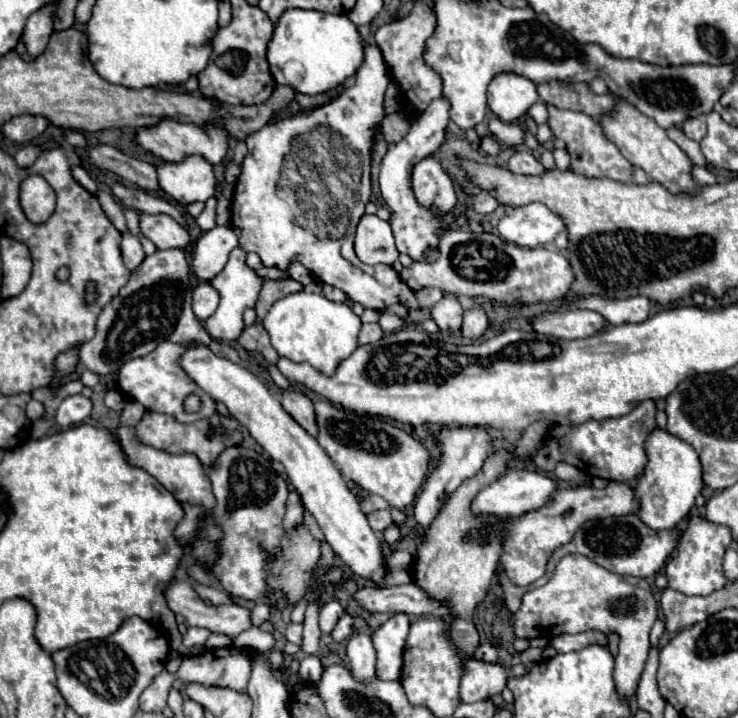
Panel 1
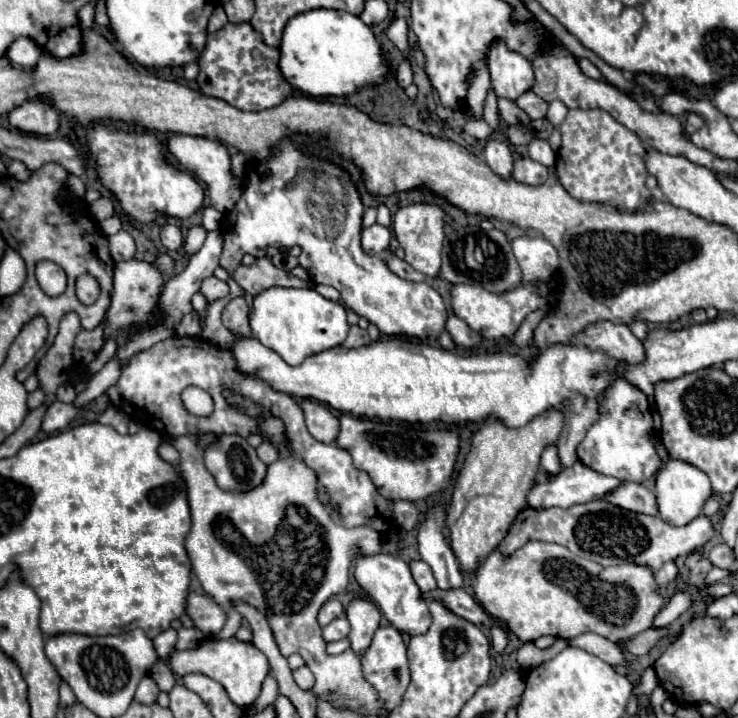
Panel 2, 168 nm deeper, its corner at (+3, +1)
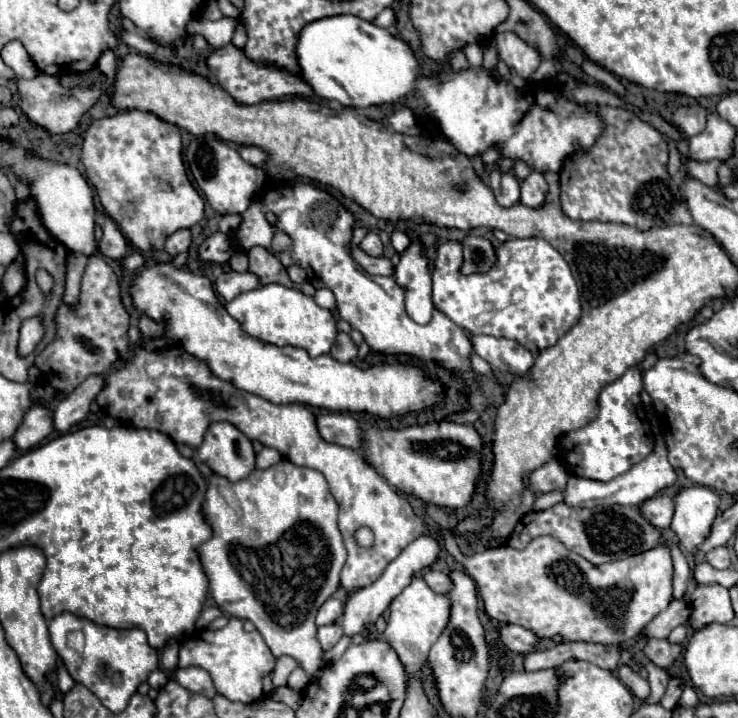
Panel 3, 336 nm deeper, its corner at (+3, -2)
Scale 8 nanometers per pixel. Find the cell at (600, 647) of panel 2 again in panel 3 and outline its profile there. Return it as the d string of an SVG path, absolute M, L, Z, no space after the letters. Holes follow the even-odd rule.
M622 665L622 667L618 667L618 675L620 675L620 679L628 685L628 689L638 697L638 699L646 699L648 697L648 693L650 693L650 685L648 685L648 681L646 679L642 679L630 665Z

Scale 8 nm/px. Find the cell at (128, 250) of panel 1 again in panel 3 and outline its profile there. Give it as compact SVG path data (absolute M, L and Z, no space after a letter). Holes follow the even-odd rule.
M104 219L102 231L104 231L104 235L102 235L102 241L98 243L100 253L108 259L120 261L126 255L126 249L128 249L126 237L120 233L120 229L116 227L116 223L112 219Z

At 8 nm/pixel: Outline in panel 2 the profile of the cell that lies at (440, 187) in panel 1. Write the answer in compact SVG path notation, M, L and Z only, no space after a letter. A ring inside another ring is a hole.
M412 204L410 208L400 208L394 214L394 234L406 252L406 262L414 270L418 270L430 278L434 278L440 270L440 250L442 250L442 240L444 240L444 218L446 218L446 212L438 204Z

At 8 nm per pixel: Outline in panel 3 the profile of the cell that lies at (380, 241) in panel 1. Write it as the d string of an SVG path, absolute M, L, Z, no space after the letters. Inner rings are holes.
M374 231L366 233L366 237L360 243L360 249L372 257L382 257L382 241L380 241L378 233L374 233Z

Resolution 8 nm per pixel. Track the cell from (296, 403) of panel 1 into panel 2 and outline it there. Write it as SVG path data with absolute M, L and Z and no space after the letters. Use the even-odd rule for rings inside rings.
M302 400L300 408L306 418L308 432L318 440L332 444L338 434L338 418L320 402L316 400Z

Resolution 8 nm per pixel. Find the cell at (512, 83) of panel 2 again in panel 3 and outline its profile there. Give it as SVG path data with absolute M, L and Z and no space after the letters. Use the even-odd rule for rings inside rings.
M498 33L496 45L498 45L500 59L508 67L514 67L518 71L518 75L524 79L528 79L538 69L538 65L542 61L538 49L528 45L516 33Z

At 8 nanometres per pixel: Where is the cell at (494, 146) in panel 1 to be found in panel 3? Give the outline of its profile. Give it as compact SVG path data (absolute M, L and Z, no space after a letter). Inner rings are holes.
M498 169L490 173L490 189L494 191L494 197L498 205L502 207L514 207L520 203L520 183L512 173L502 175Z

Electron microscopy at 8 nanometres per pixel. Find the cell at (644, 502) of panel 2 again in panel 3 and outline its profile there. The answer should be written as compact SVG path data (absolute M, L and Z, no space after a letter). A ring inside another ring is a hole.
M656 495L648 501L642 503L642 515L660 529L668 529L672 521L672 511L674 511L674 499L668 495Z

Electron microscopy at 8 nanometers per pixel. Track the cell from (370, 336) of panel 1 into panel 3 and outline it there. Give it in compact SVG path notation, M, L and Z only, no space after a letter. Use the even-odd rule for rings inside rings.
M338 333L338 335L336 335L336 341L334 341L332 349L330 349L330 355L332 355L336 361L340 361L340 363L350 363L350 361L356 357L356 353L358 353L358 349L356 349L356 345L352 343L350 335L348 335L348 333Z

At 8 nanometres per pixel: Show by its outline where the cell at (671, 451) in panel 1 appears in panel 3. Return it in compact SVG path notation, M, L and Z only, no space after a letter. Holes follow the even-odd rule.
M688 487L682 489L676 497L676 509L670 529L678 535L680 545L692 553L698 555L700 543L710 535L712 523L718 513L720 497L716 491L708 487Z

